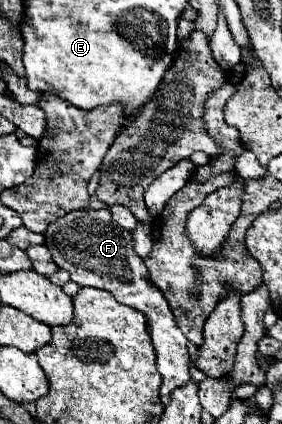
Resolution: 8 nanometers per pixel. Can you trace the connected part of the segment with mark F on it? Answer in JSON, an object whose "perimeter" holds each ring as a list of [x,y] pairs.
{"perimeter":[[[85,209],[73,211],[65,217],[53,221],[45,231],[45,245],[51,251],[59,269],[69,271],[71,281],[79,287],[99,287],[111,291],[111,295],[127,307],[141,311],[147,317],[149,333],[153,337],[153,347],[157,351],[157,371],[163,375],[161,387],[161,403],[169,403],[169,395],[175,387],[189,381],[189,353],[187,353],[187,339],[175,323],[175,317],[169,309],[167,299],[161,291],[151,283],[149,271],[141,257],[135,255],[131,233],[121,229],[111,219],[109,209]]]}

